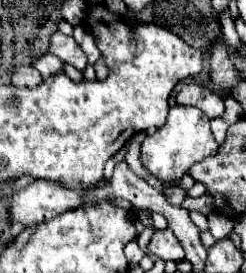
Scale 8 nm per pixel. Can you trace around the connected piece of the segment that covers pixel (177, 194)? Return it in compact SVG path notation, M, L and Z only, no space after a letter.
M174 105L170 107L168 119L166 123L150 137L146 137L140 145L140 161L142 167L156 179L170 183L170 187L166 187L162 193L168 199L168 203L180 207L182 201L188 197L186 191L182 191L182 187L172 185L174 181L180 181L182 175L198 161L202 161L204 157L216 153L218 145L210 133L210 119L196 107L184 107L184 105Z

